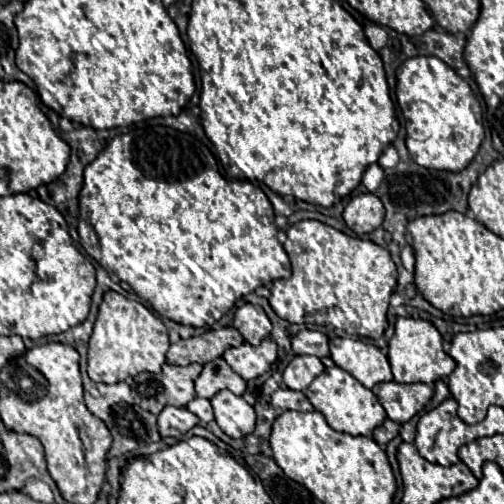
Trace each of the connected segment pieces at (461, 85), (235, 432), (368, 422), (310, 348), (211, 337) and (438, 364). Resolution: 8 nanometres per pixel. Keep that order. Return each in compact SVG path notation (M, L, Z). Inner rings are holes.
M438 57L406 59L396 71L396 101L406 119L410 157L428 169L462 171L478 153L484 139L482 107L470 85Z
M218 391L218 395L214 395L210 403L214 407L216 423L226 435L240 439L254 431L256 425L254 407L248 405L242 397L230 391Z
M326 367L304 391L308 401L314 405L316 411L320 411L326 419L326 423L342 433L350 435L372 435L372 431L386 419L384 407L378 403L376 395L366 389L362 383L358 383L350 373L342 371L340 367Z
M302 329L292 337L292 351L296 355L316 355L316 357L328 357L328 337L320 331L312 331L312 329Z
M220 327L220 329L207 329L190 339L180 339L178 343L172 343L166 361L170 365L188 365L188 363L208 363L216 357L220 357L228 347L242 345L244 339L234 327Z
M398 317L394 327L394 337L388 343L388 361L396 383L426 383L432 385L440 377L448 377L456 363L442 347L442 335L438 329L424 321L412 317Z

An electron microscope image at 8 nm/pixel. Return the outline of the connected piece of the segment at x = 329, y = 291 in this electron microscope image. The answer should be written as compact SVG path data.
M304 219L286 229L286 241L284 249L292 263L292 275L290 279L276 279L270 289L270 307L274 313L290 323L306 323L306 325L332 325L336 329L342 329L346 333L356 333L360 337L378 339L382 337L388 321L388 301L396 287L396 265L388 253L388 249L372 243L370 239L350 237L330 225L324 225L316 219Z

